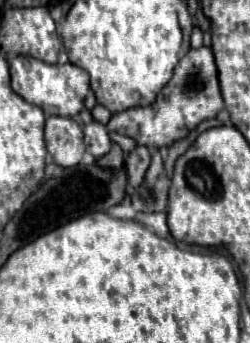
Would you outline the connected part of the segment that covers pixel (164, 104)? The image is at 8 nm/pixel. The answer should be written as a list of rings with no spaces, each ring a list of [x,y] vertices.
[[[210,47],[190,49],[176,65],[172,79],[158,93],[156,101],[148,107],[132,107],[122,113],[114,113],[108,121],[108,129],[132,137],[138,145],[144,147],[170,147],[174,141],[188,137],[188,133],[202,121],[214,119],[218,111],[224,109],[224,99],[218,83],[218,69],[214,53]]]

